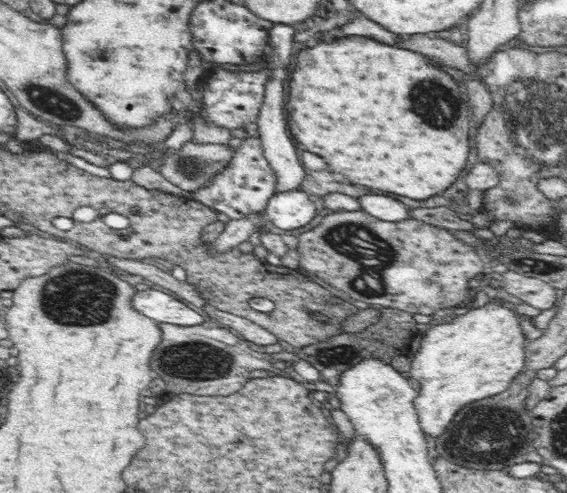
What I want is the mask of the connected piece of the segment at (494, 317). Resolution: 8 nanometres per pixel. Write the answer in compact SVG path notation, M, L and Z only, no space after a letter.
M492 299L485 304L475 305L465 314L454 316L451 323L438 320L433 322L423 335L416 354L411 358L411 369L408 373L409 377L420 382L414 407L424 433L434 438L441 436L464 405L500 394L511 385L525 365L524 344L528 339L520 328L520 320L520 315L506 308L502 300Z

